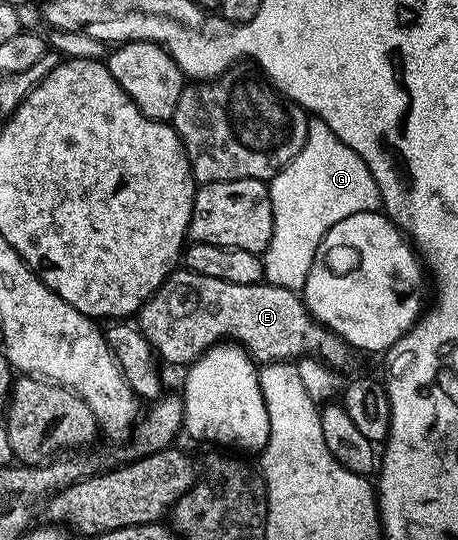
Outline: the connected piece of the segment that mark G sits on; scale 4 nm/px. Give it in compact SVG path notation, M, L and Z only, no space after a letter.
M311 118L300 153L283 171L269 180L272 201L272 241L262 252L262 274L265 282L280 289L301 292L308 281L312 261L320 241L344 217L378 211L382 205L380 189L368 165L324 121Z

